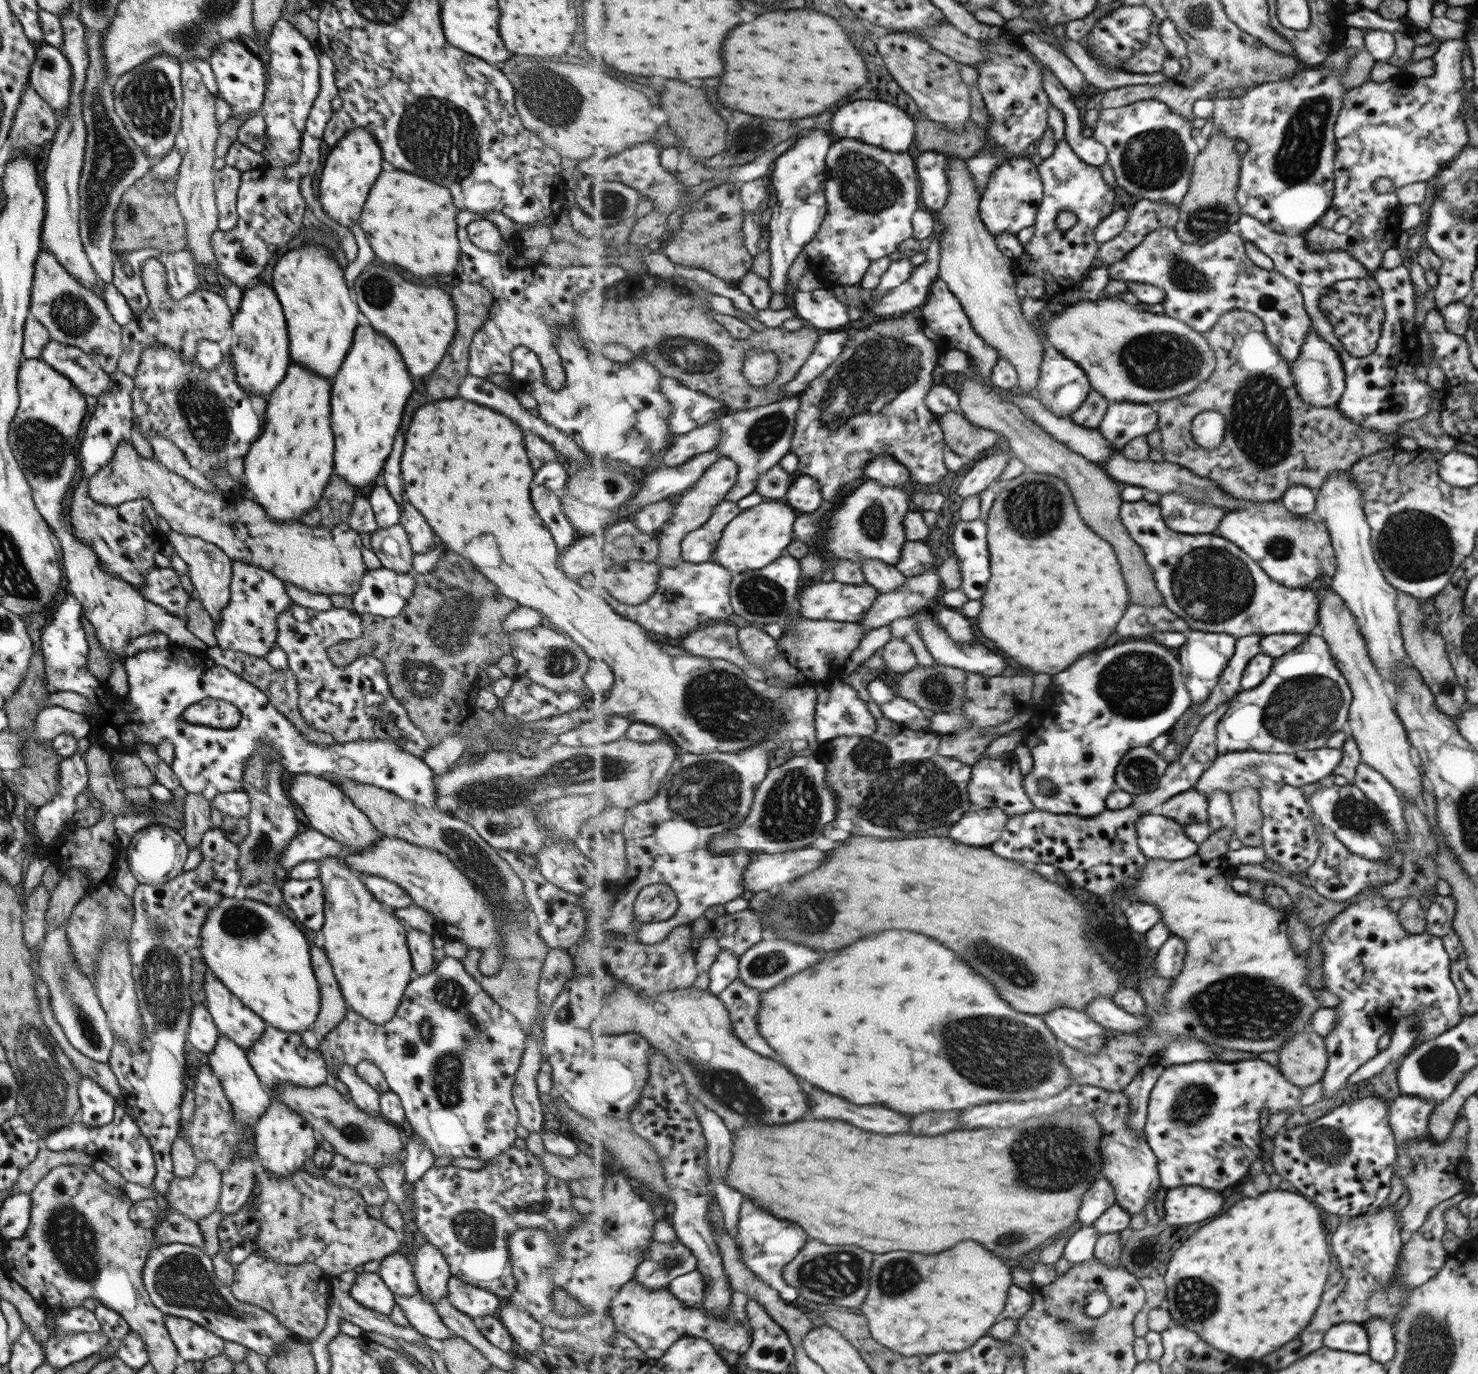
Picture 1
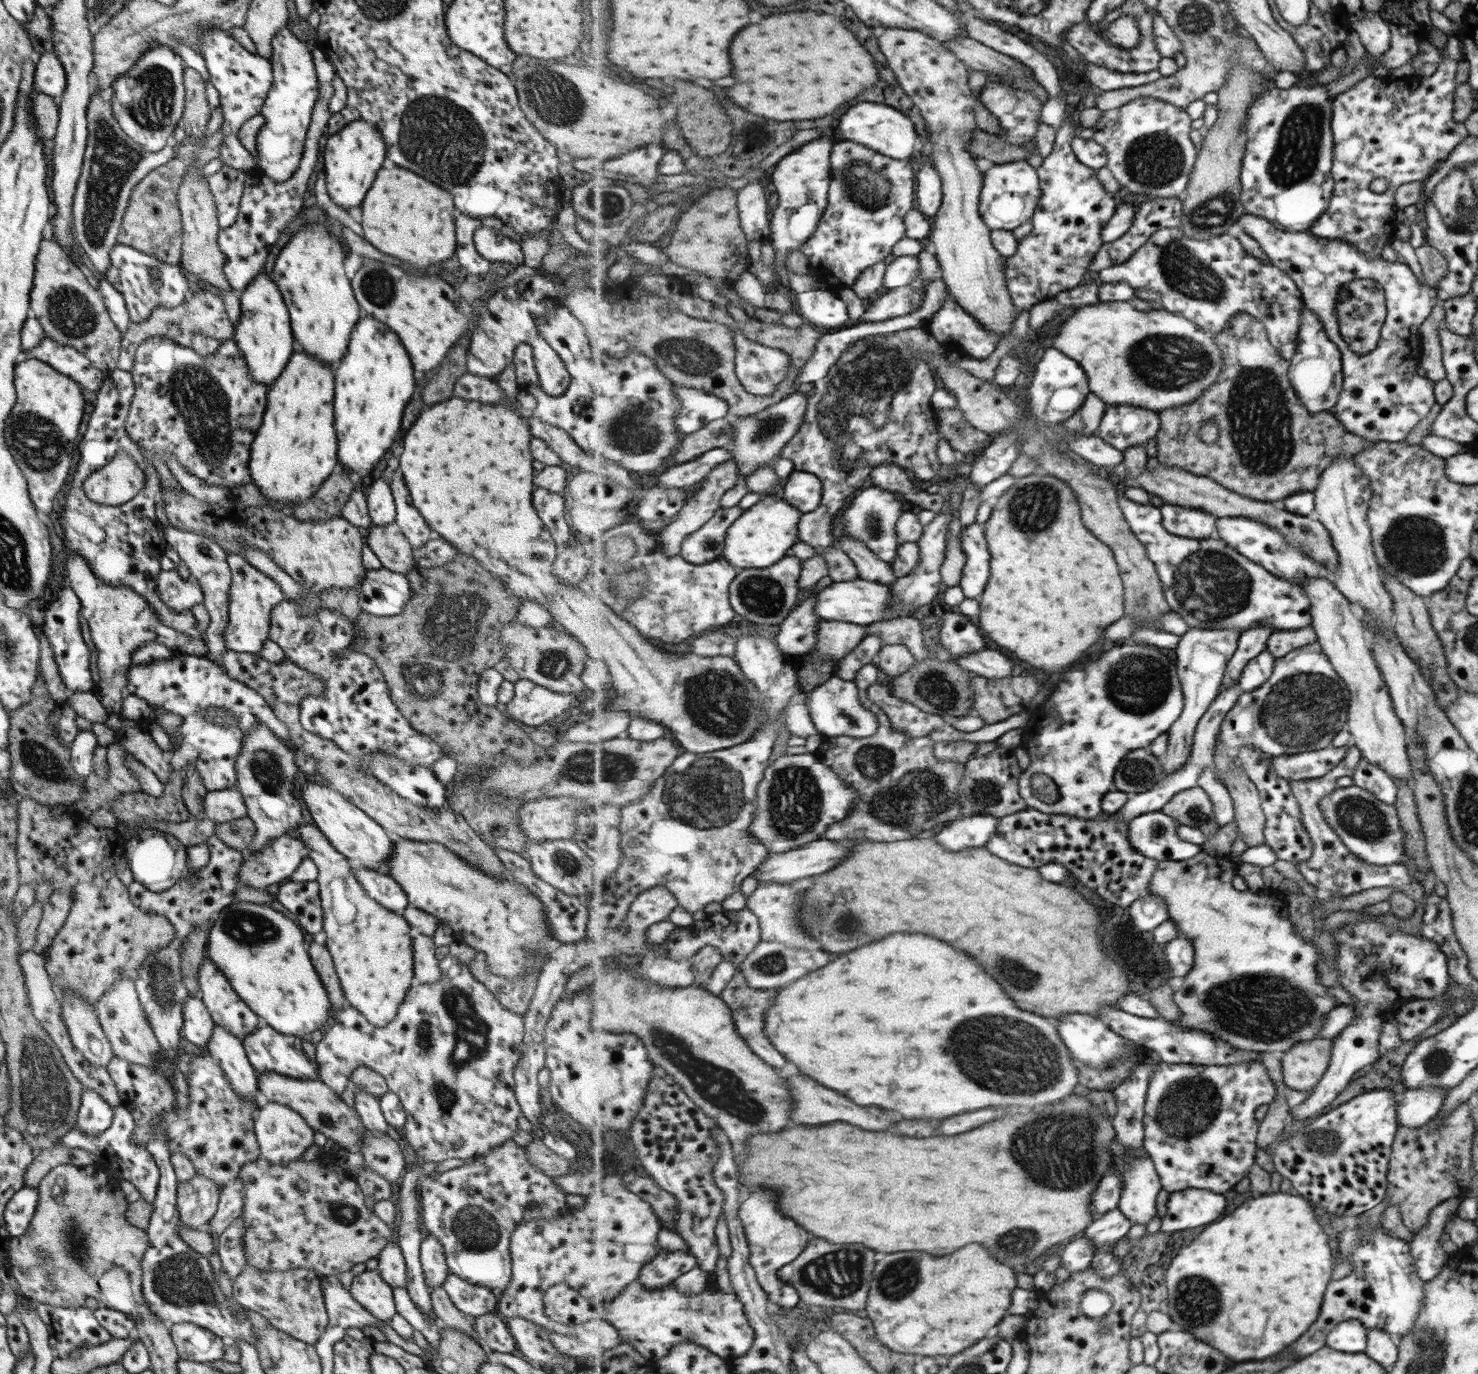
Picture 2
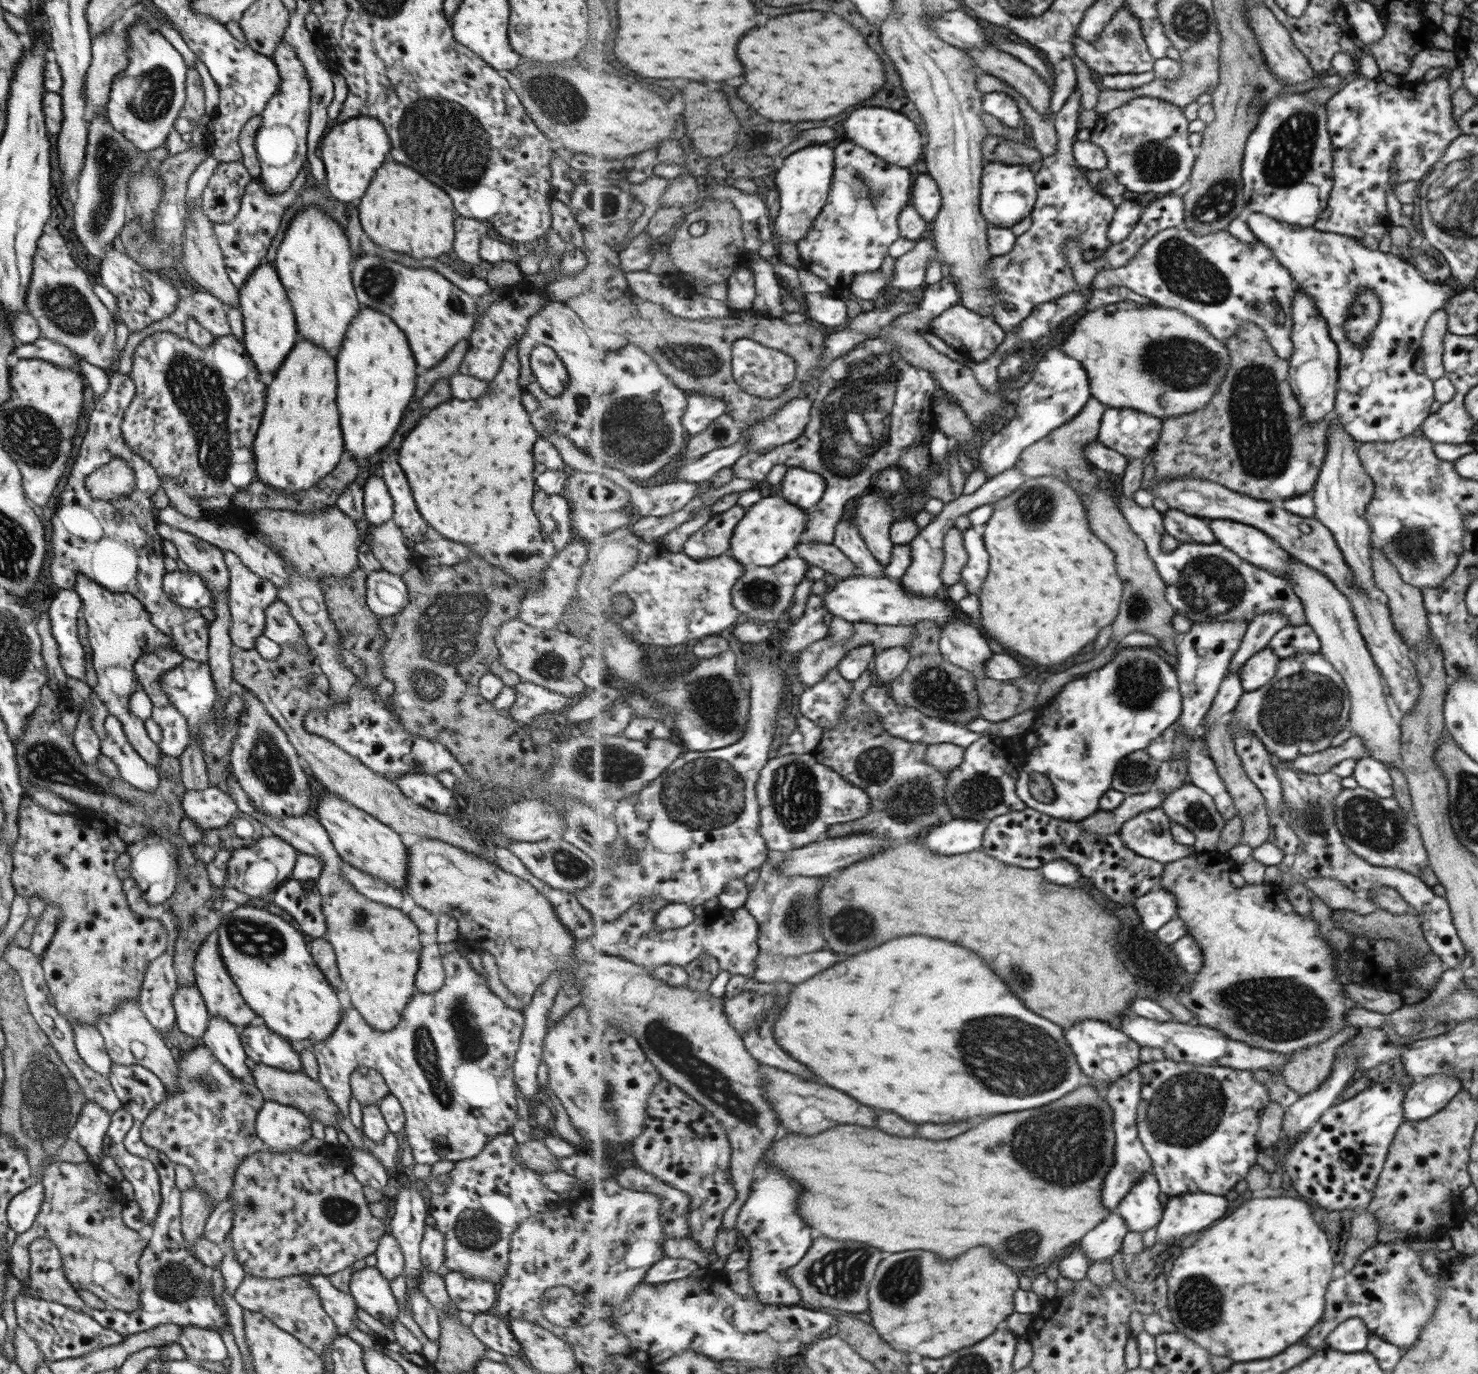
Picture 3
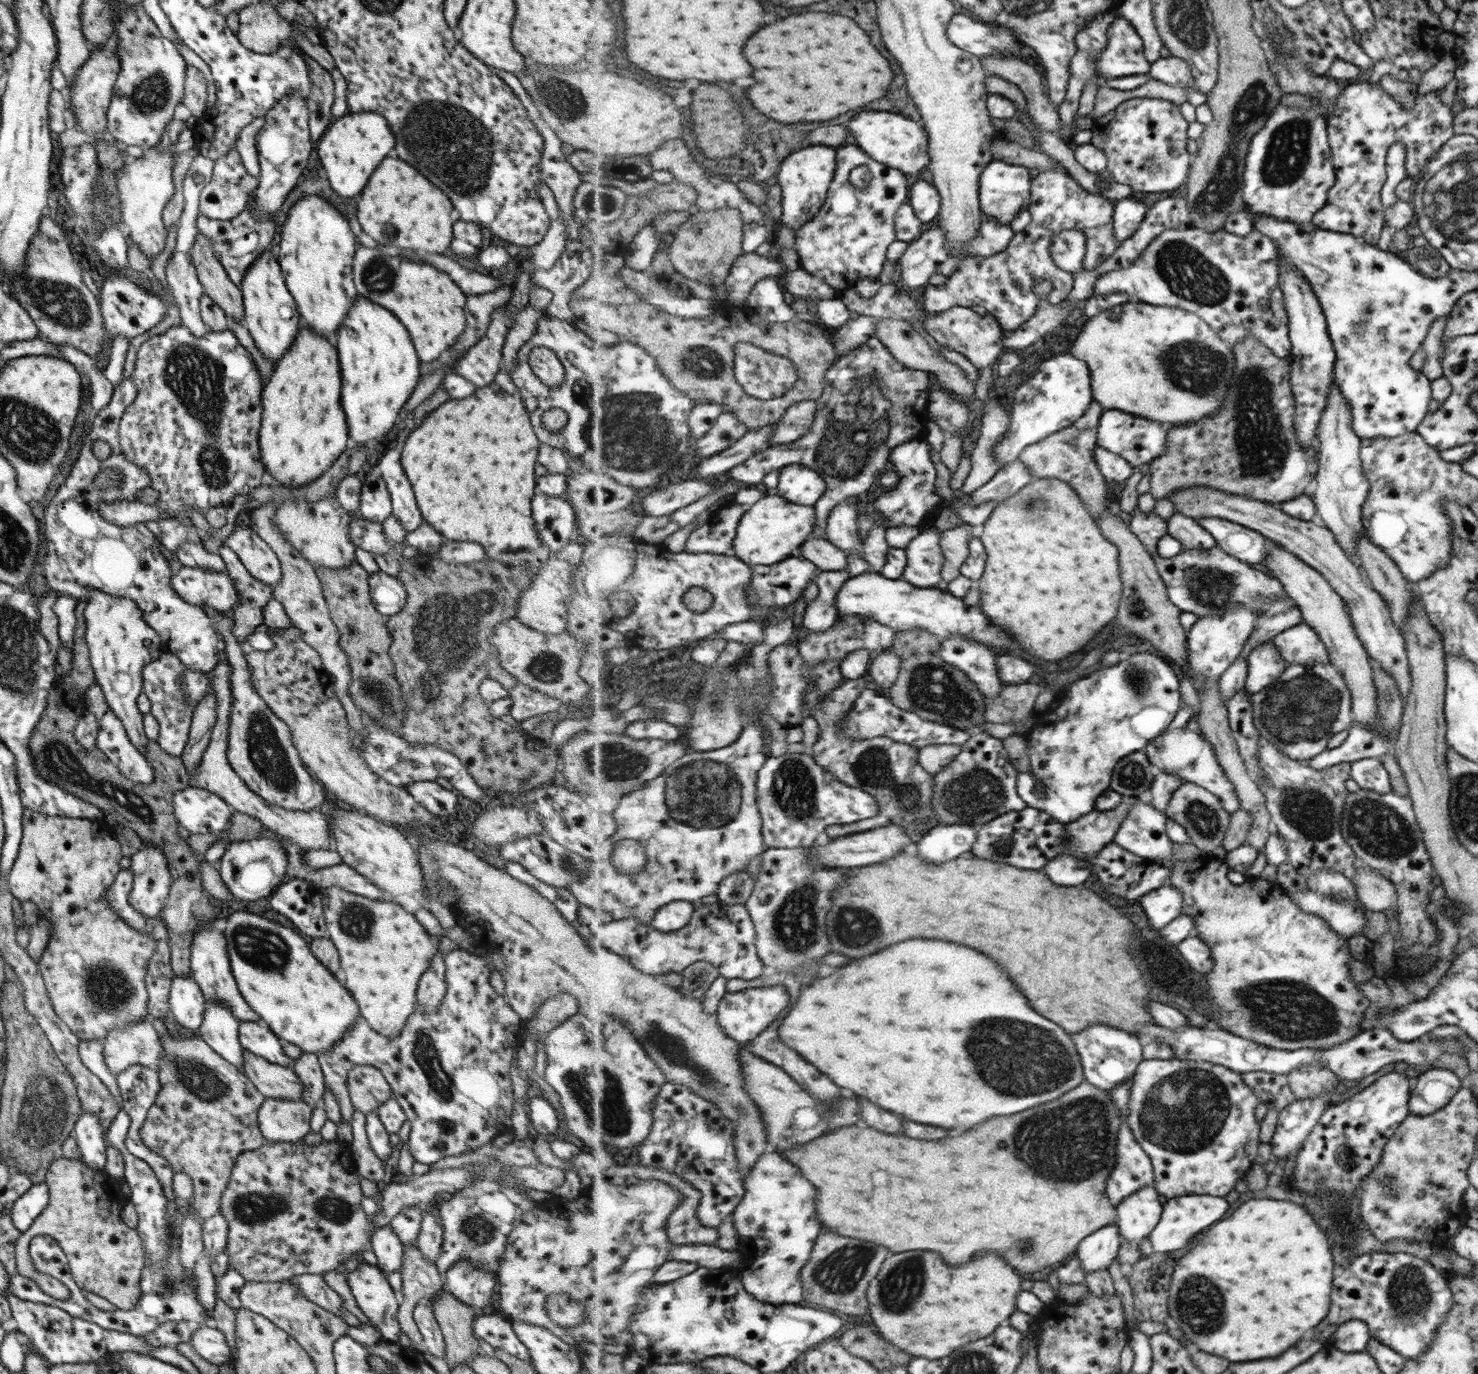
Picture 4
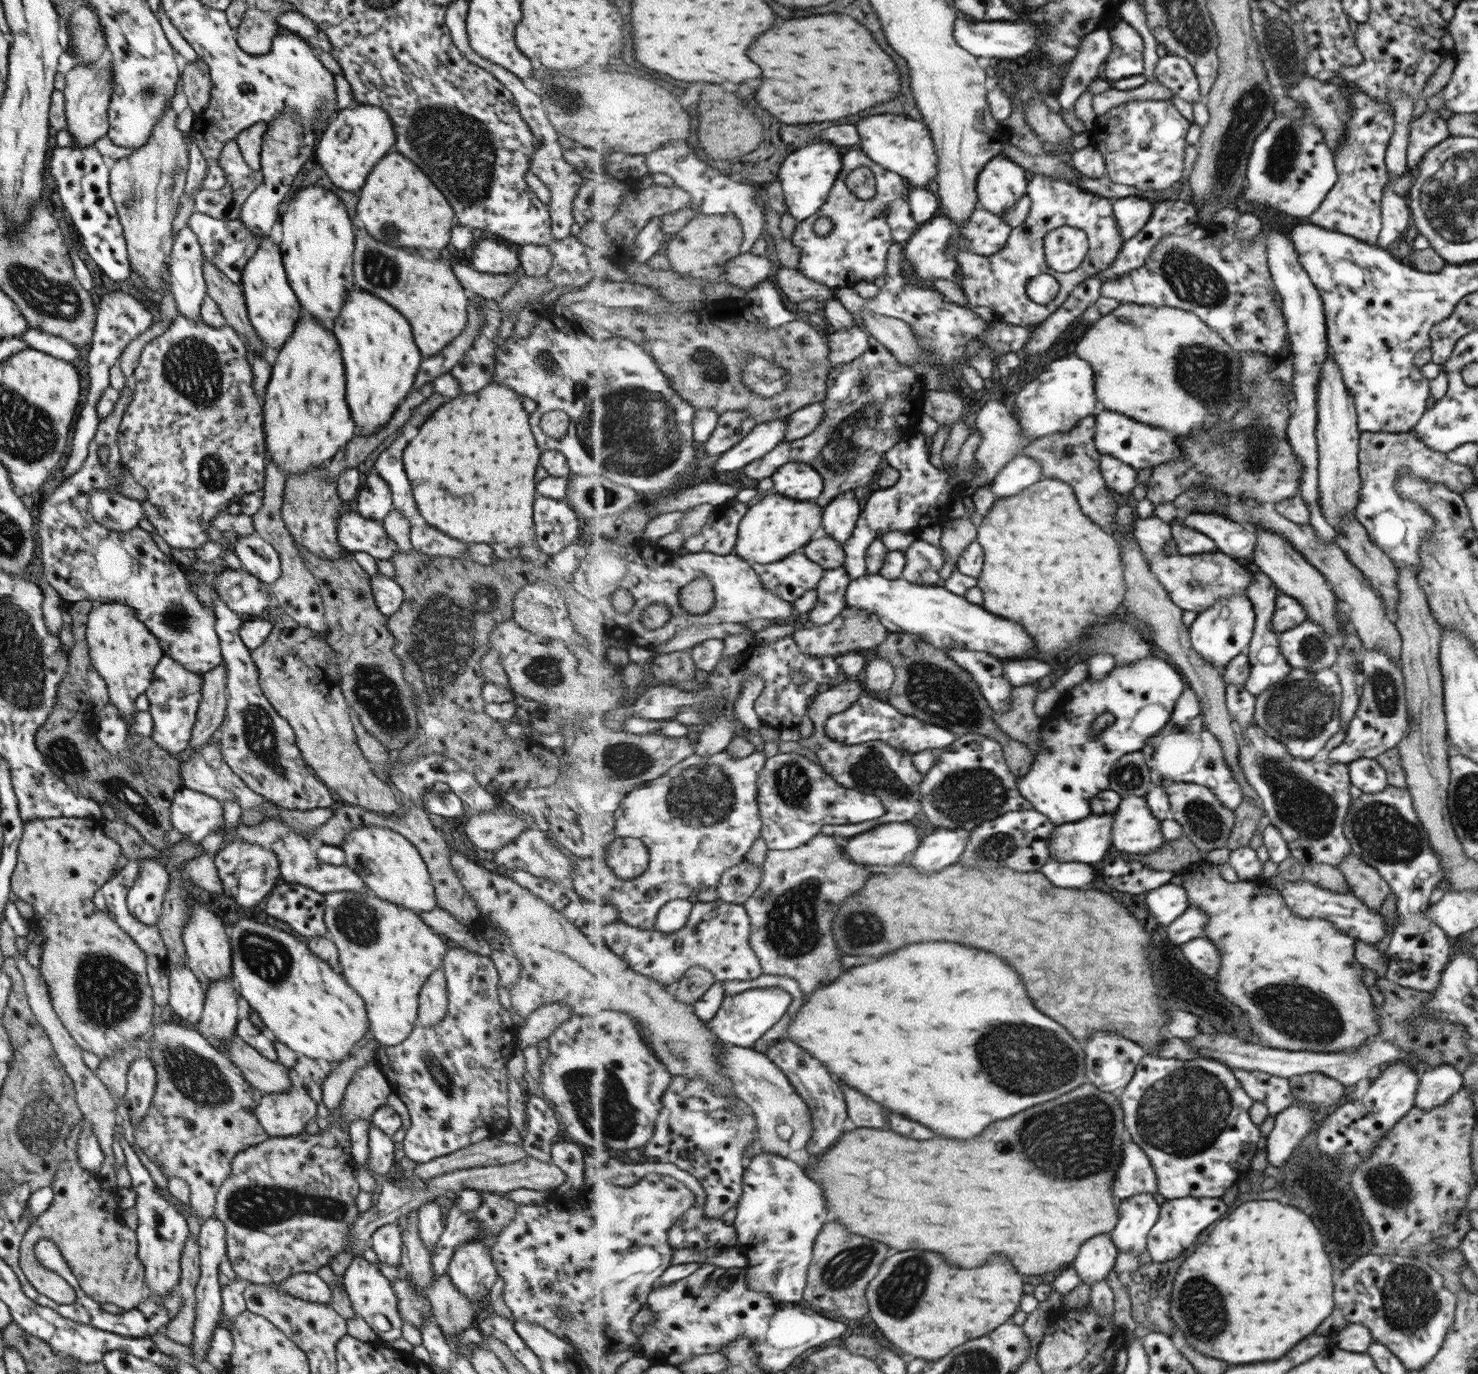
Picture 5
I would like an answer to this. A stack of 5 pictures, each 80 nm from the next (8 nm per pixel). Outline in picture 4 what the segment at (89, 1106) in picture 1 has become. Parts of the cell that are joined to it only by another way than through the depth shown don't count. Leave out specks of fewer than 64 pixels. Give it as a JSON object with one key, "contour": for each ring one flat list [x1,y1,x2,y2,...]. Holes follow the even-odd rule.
{"contour":[[82,1112,75,1121,72,1134,80,1154,80,1160,89,1168,104,1168,106,1145,103,1131,99,1119,90,1112]]}

